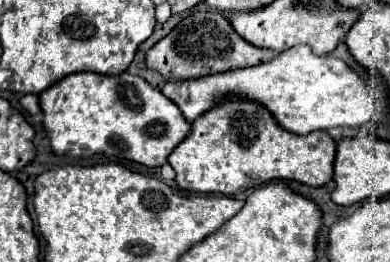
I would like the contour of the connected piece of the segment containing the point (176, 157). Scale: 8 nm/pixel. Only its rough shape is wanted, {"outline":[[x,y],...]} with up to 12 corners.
{"outline":[[222,102],[170,154],[182,190],[232,196],[334,176],[328,132]]}

